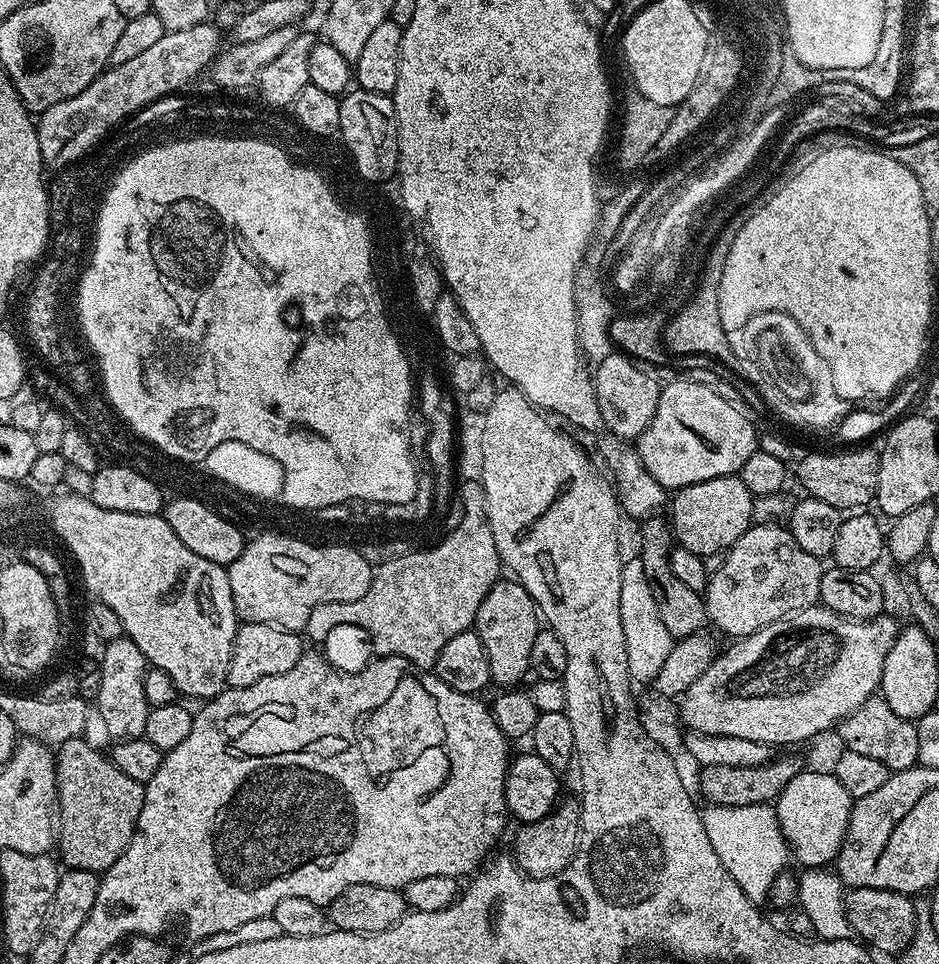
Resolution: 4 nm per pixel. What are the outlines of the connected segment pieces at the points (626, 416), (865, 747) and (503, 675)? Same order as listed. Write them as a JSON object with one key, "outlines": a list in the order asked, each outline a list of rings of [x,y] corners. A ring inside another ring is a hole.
{"outlines":[[[[613,350],[608,356],[599,357],[597,368],[594,368],[594,383],[596,385],[596,401],[598,402],[598,410],[600,411],[600,423],[606,429],[609,428],[614,435],[617,436],[617,441],[620,442],[632,442],[635,441],[646,430],[646,426],[650,426],[650,418],[654,418],[654,410],[658,410],[658,398],[660,397],[660,389],[662,387],[661,381],[656,381],[651,376],[647,367],[641,366],[637,361],[633,360],[630,356],[625,356],[623,352],[619,350]]],[[[877,694],[862,702],[858,710],[851,712],[838,725],[840,740],[843,747],[854,754],[863,754],[882,762],[889,773],[901,772],[907,768],[917,767],[920,755],[918,754],[918,730],[916,724],[906,718],[898,718],[890,706],[886,706],[884,697]]],[[[515,578],[497,580],[490,594],[482,598],[482,606],[478,606],[474,625],[474,631],[478,638],[482,638],[482,646],[486,650],[486,662],[490,662],[493,685],[516,686],[524,675],[529,675],[530,650],[534,647],[534,638],[541,627],[542,620],[537,606],[520,581]]]]}

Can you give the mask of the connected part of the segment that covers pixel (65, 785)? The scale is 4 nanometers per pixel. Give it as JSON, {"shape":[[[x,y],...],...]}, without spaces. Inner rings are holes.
{"shape":[[[84,738],[62,742],[55,749],[56,758],[56,807],[58,809],[58,852],[59,859],[68,868],[90,870],[97,874],[103,872],[126,850],[130,838],[136,833],[138,814],[142,814],[144,785],[139,784],[130,774],[122,774],[118,766],[107,755],[104,756]]]}

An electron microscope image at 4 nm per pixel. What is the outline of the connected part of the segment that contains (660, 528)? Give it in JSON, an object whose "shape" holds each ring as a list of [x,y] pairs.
{"shape":[[[653,514],[643,521],[640,528],[640,552],[638,558],[642,562],[642,570],[646,574],[646,582],[654,594],[654,606],[658,606],[658,618],[662,618],[662,626],[671,634],[673,641],[687,636],[695,636],[708,620],[708,611],[704,608],[704,598],[701,593],[690,590],[690,586],[676,577],[670,570],[670,558],[674,547],[674,537],[671,523],[663,520],[663,515]]]}

